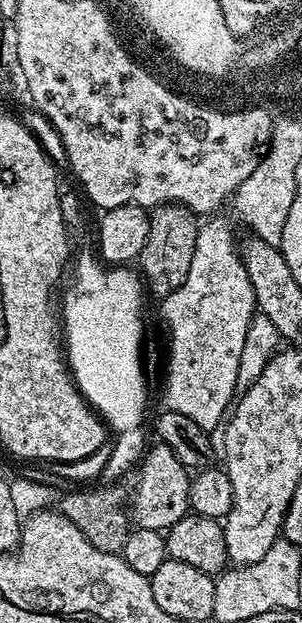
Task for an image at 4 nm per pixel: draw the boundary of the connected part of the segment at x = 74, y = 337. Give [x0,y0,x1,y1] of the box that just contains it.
[60,249,148,485]

